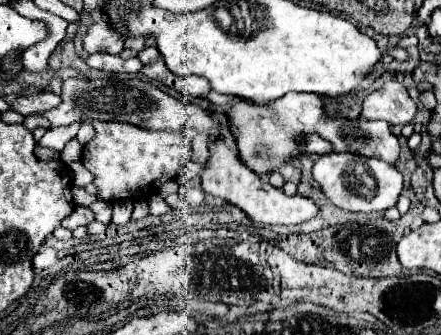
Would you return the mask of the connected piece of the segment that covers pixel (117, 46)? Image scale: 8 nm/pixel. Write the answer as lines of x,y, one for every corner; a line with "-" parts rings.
101,21
93,23
87,31
87,37
83,39
83,47
87,53
121,53
123,51
123,39
115,39
111,31
107,31
107,25
101,25

